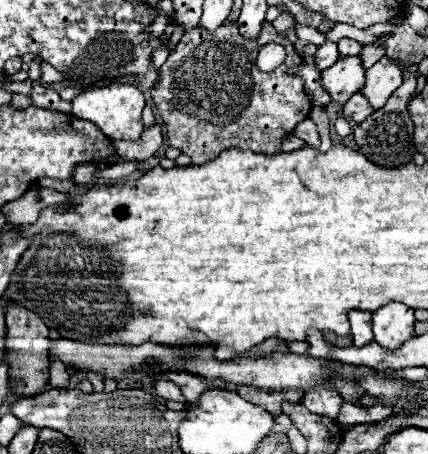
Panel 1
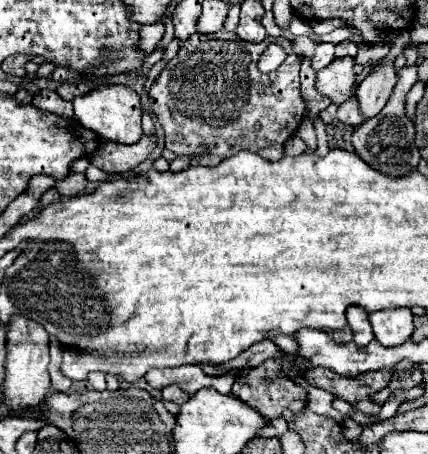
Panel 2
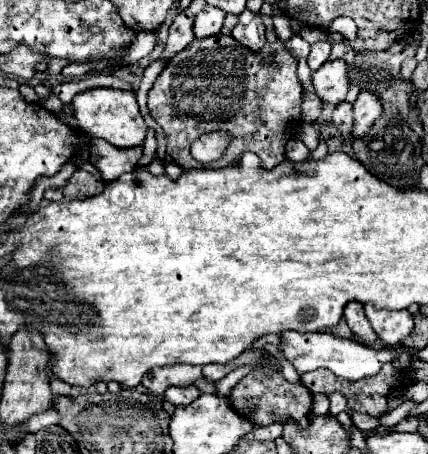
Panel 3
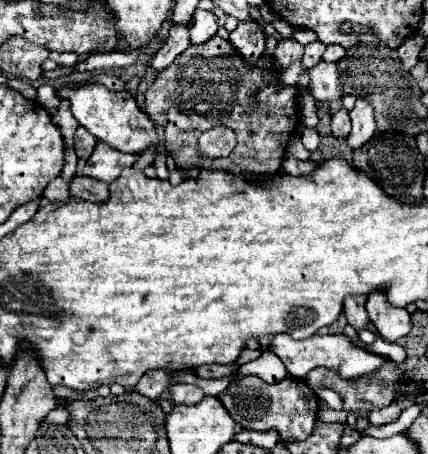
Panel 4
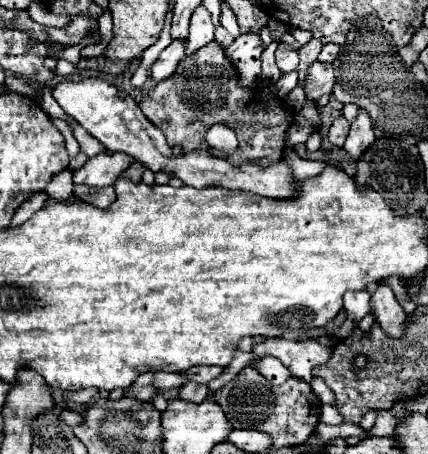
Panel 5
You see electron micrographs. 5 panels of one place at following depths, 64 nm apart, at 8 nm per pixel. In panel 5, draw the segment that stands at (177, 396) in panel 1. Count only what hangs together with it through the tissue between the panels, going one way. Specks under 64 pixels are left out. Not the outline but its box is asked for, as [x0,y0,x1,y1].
[178,382,208,402]

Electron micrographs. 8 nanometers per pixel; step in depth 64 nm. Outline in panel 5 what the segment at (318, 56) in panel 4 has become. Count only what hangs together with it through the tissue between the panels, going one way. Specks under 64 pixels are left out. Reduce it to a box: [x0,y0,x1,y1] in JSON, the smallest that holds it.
[298,38,322,87]

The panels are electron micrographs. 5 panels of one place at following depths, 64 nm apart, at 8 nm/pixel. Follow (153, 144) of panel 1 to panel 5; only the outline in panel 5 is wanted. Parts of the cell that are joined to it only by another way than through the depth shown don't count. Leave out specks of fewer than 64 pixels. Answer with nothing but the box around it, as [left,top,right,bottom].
[74,152,134,186]

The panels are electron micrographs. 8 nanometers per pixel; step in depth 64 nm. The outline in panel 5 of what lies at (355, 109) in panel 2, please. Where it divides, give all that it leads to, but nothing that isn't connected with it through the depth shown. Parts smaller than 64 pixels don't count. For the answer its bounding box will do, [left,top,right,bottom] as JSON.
[328,116,350,146]

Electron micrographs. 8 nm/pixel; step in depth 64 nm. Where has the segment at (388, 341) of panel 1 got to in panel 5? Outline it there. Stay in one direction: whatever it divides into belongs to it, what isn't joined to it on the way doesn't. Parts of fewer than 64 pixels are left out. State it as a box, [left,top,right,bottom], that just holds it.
[370,286,408,338]

